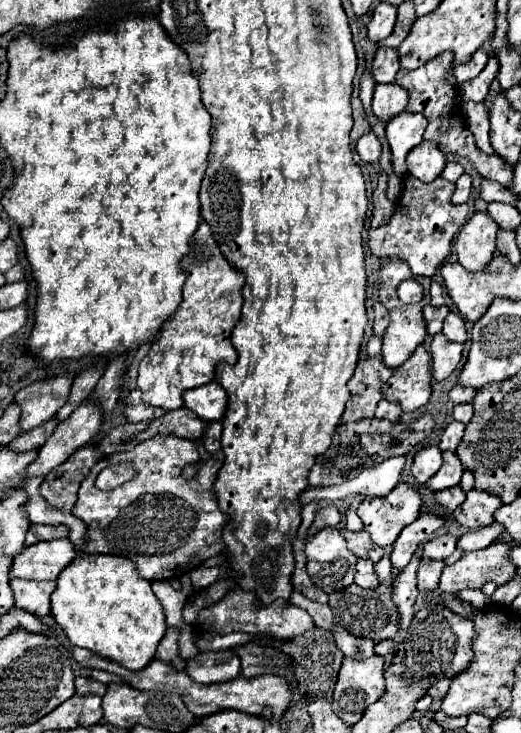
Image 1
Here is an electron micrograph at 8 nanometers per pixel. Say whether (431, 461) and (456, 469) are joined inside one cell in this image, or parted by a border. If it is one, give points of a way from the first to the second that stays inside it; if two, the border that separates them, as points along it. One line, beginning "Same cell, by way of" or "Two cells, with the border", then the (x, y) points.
Two cells, with the border (424, 485), (427, 483), (427, 480), (431, 478), (431, 476), (434, 476), (439, 471), (439, 468), (441, 468), (442, 451)

